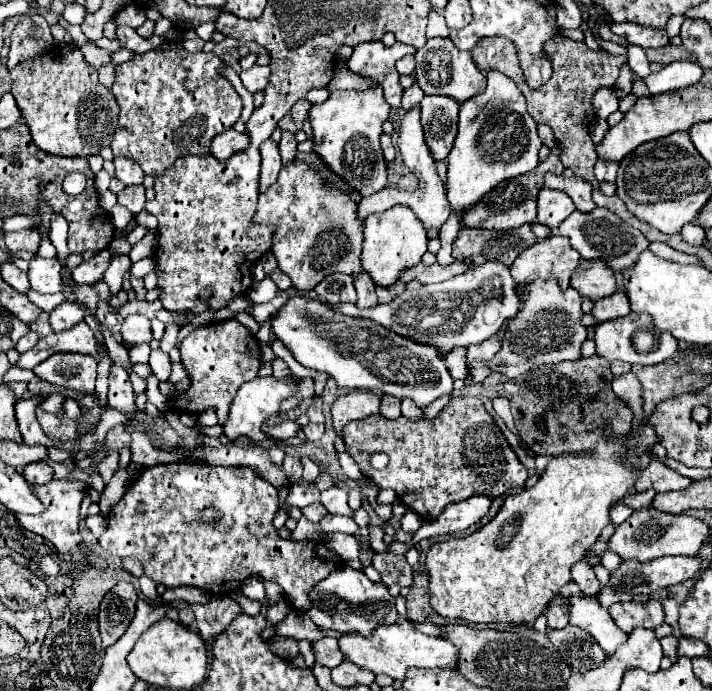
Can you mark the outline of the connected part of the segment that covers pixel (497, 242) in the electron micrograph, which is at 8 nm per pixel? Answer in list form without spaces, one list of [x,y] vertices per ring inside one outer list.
[[[520,226],[514,230],[472,230],[462,228],[454,242],[454,258],[472,258],[472,264],[480,266],[490,260],[498,260],[504,266],[512,266],[516,256],[536,244],[532,226]]]

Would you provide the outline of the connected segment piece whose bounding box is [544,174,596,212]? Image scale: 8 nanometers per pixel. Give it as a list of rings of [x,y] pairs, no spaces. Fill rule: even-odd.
[[[546,174],[544,178],[544,186],[554,186],[556,190],[564,190],[576,204],[576,210],[580,212],[592,212],[592,208],[596,208],[594,200],[592,200],[592,186],[586,180],[580,178],[564,178],[564,176],[556,176],[556,174]]]

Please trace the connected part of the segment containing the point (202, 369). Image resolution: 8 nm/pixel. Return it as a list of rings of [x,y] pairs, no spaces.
[[[238,320],[214,322],[210,326],[192,330],[180,344],[180,354],[192,384],[184,394],[178,396],[176,402],[178,408],[182,412],[194,412],[194,414],[214,408],[218,414],[218,422],[224,424],[228,420],[228,408],[238,388],[244,382],[256,378],[256,372],[260,368],[258,340]]]

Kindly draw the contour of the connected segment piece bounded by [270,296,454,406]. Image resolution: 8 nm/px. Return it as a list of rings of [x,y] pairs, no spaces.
[[[294,296],[272,314],[270,324],[274,338],[280,340],[304,368],[330,374],[342,388],[382,390],[396,398],[408,396],[418,406],[428,406],[454,390],[446,360],[436,348],[416,344],[372,320],[344,316],[320,300]]]

